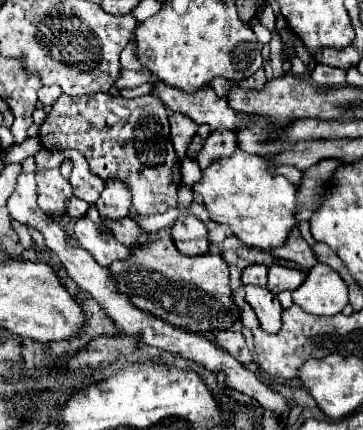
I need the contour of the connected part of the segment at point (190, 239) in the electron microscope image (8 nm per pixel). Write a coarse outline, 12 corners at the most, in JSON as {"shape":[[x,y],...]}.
{"shape":[[181,215],[171,237],[183,255],[209,251],[207,227]]}

